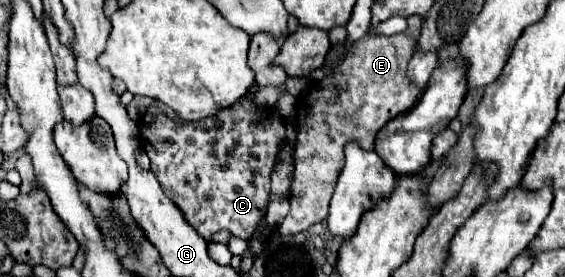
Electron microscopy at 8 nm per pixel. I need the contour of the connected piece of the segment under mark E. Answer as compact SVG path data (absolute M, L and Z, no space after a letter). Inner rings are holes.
M408 16L408 28L402 34L396 36L382 36L366 32L360 40L352 42L350 48L342 44L336 44L330 48L326 56L326 66L332 66L334 72L326 76L322 82L318 82L306 96L304 102L298 106L298 136L296 136L296 148L294 148L294 178L292 178L292 190L290 190L290 214L284 218L284 222L278 226L280 234L298 234L308 230L312 224L318 224L328 214L328 204L336 188L338 174L344 166L344 146L350 142L360 144L364 150L374 150L374 138L376 134L400 112L412 108L420 96L420 90L412 86L406 78L406 66L412 58L414 44L420 34L420 16Z

